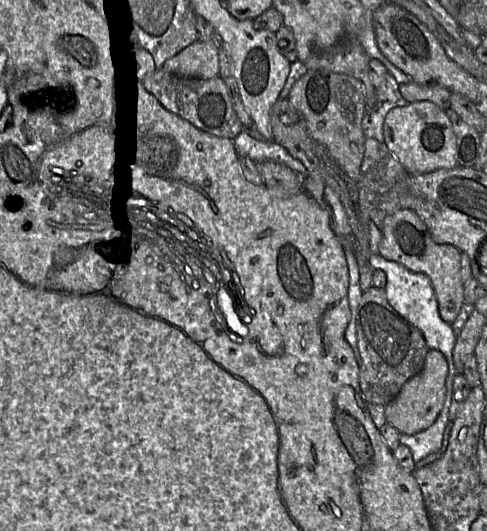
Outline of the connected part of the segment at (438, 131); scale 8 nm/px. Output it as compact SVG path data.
M430 101L409 102L386 115L384 143L410 175L426 174L459 165L457 140L445 110Z

